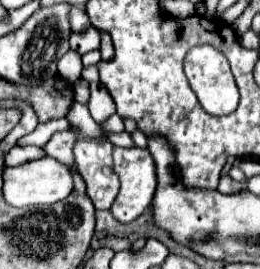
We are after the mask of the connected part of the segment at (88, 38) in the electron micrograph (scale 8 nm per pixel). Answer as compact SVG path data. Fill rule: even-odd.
M92 25L84 33L80 33L80 35L76 31L72 31L72 35L70 35L70 47L74 51L78 51L80 55L84 55L86 51L98 49L98 45L100 45L100 33Z

